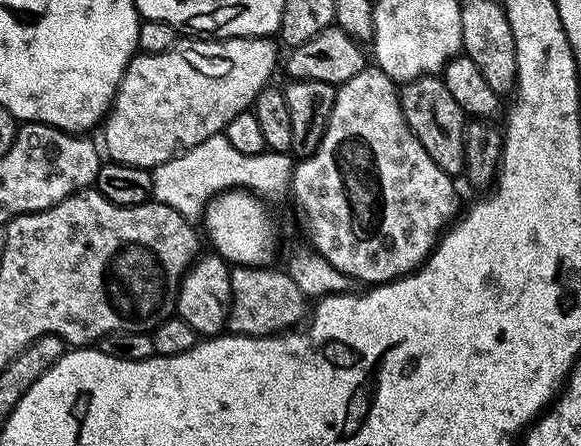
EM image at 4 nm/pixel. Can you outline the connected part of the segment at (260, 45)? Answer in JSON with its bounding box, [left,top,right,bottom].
[103,36,279,170]

